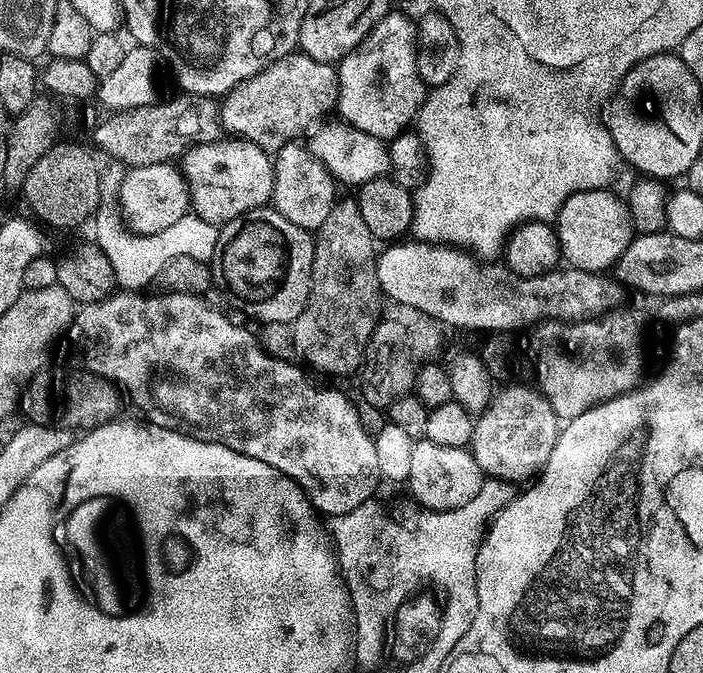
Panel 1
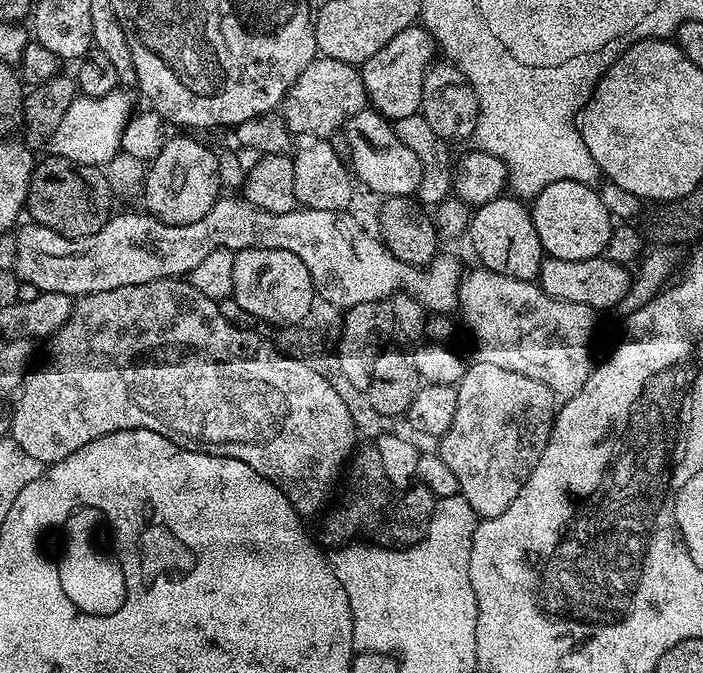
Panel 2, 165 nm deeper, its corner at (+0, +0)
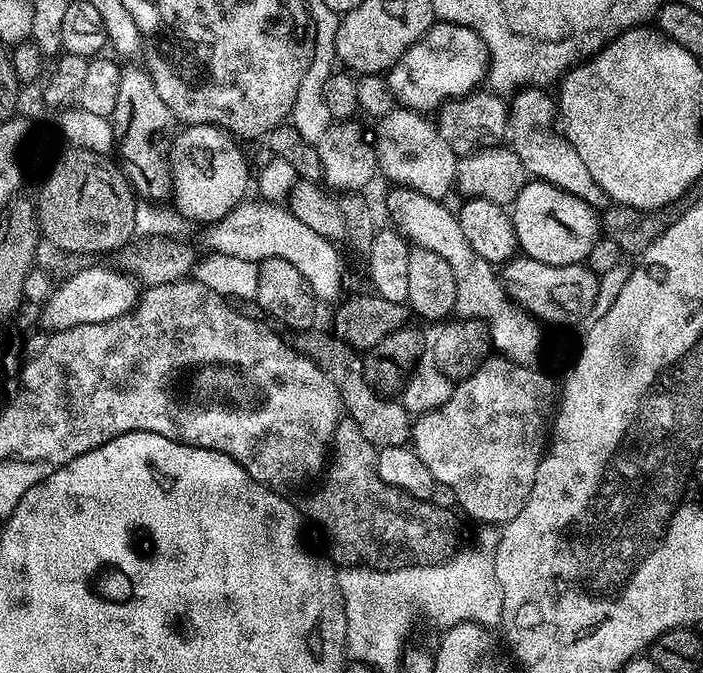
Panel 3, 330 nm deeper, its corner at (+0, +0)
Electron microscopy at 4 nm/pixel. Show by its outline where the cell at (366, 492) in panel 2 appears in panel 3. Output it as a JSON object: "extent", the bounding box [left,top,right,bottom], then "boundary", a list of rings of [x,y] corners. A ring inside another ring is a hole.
{"extent":[306,418,457,570],"boundary":[[[341,418],[332,439],[330,459],[326,471],[319,481],[320,489],[312,496],[306,508],[306,516],[324,531],[328,539],[327,555],[340,566],[371,566],[382,570],[406,568],[413,564],[439,564],[457,551],[456,516],[451,508],[432,504],[430,500],[419,500],[386,482],[378,474],[377,449],[358,430],[358,422]]]}

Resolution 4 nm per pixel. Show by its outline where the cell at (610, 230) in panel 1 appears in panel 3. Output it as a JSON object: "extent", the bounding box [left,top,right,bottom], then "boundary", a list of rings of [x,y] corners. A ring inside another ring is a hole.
{"extent":[510,179,602,266],"boundary":[[[529,179],[524,189],[518,194],[516,201],[510,205],[510,211],[519,251],[523,255],[529,256],[531,260],[546,262],[550,266],[584,264],[590,250],[594,250],[596,241],[602,236],[602,220],[597,209],[582,202],[582,198],[574,198],[574,194],[570,194],[553,184],[547,184],[545,180]]]}

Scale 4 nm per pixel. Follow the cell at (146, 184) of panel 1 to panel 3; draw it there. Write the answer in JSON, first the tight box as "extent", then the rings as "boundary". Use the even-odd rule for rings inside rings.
{"extent":[170,124,249,226],"boundary":[[[193,124],[183,130],[185,132],[175,133],[172,142],[170,200],[186,219],[200,226],[212,226],[249,195],[248,160],[236,145],[239,143],[223,128],[215,128],[213,124]]]}

